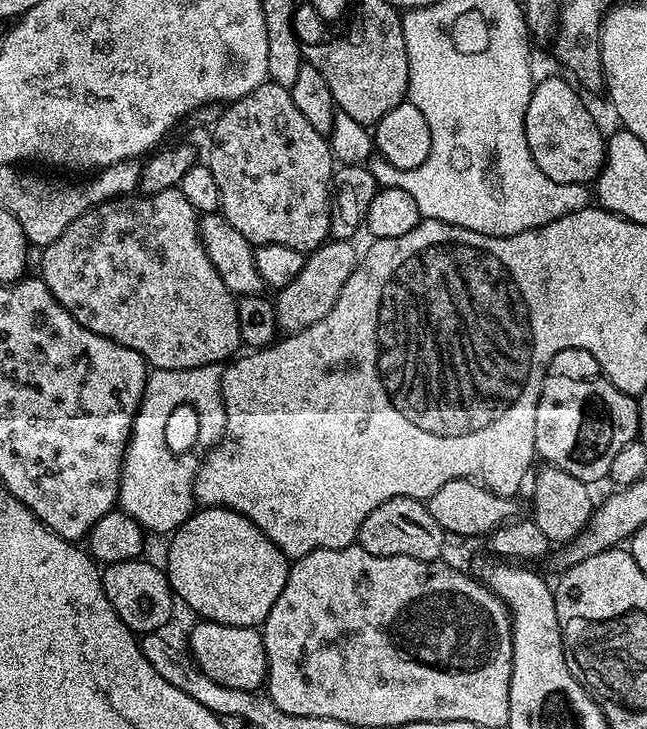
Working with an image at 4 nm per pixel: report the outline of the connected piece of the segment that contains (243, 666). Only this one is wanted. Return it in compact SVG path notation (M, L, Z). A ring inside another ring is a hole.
M200 620L189 634L186 648L202 674L218 682L219 686L255 692L265 683L268 659L264 649L264 637L255 628L239 628L213 620Z

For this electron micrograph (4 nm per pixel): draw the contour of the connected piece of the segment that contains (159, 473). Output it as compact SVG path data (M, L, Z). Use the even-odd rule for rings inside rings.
M207 364L186 370L158 368L148 373L148 384L144 387L140 411L134 418L132 436L128 439L128 449L124 451L118 508L149 533L171 534L194 511L192 480L176 476L178 456L166 446L166 418L170 418L170 410L176 410L180 405L192 406L198 412L198 430L203 447L206 446L205 449L208 450L215 448L226 430L226 410L220 393L221 375L220 364Z

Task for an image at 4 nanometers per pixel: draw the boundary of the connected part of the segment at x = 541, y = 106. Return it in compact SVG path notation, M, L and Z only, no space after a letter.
M560 76L535 81L530 106L526 106L526 142L534 162L538 162L538 170L546 178L554 178L559 184L591 185L604 165L606 136L600 133L591 110L584 105L585 97L569 84Z

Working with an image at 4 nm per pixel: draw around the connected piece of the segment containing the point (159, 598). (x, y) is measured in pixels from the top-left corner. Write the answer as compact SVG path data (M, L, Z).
M146 559L114 562L102 572L104 593L110 606L114 606L118 618L122 618L124 625L136 634L159 633L172 616L172 600L174 604L174 593L168 584L167 575L161 569L159 572Z

